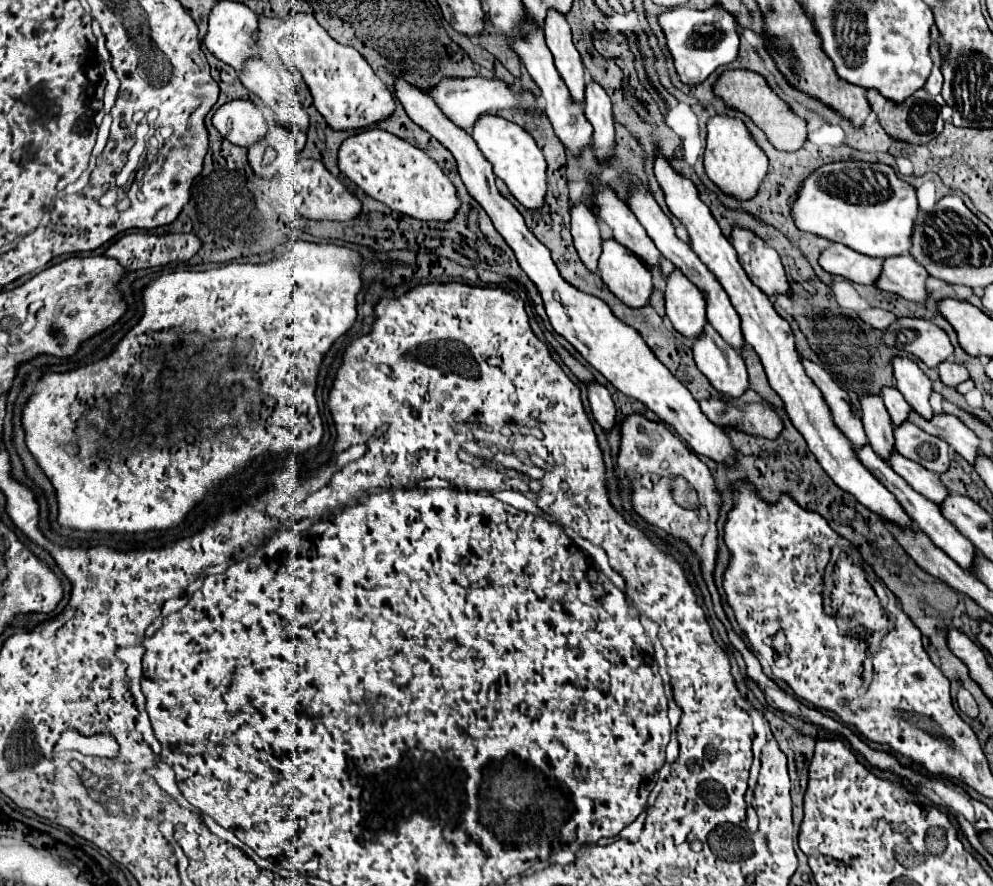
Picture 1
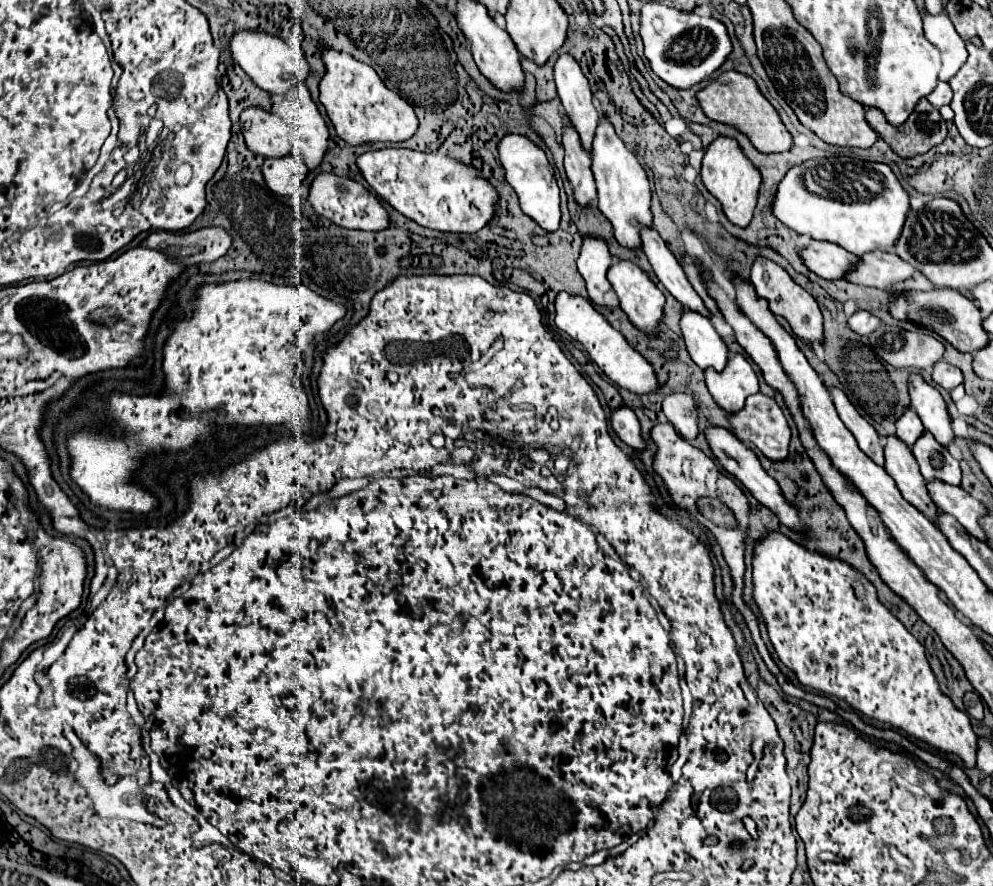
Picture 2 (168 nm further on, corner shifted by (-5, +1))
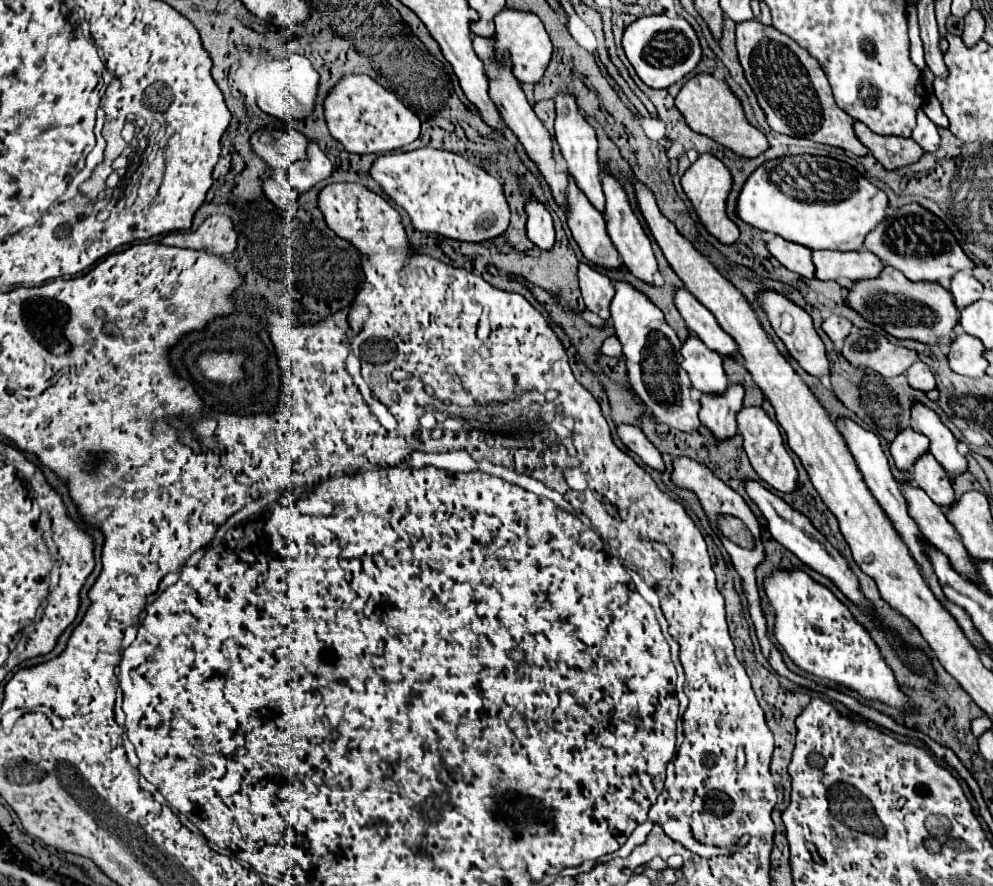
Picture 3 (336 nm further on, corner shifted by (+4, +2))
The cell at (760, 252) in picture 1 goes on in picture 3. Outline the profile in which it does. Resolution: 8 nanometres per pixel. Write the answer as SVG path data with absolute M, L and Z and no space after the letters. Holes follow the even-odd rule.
M762 289L758 291L758 305L764 309L764 313L768 315L768 321L774 329L774 333L782 339L782 343L786 345L788 353L798 361L798 365L814 375L814 377L822 377L822 375L828 375L828 359L826 359L826 349L824 349L824 343L820 341L816 329L814 329L814 323L812 323L812 317L806 309L802 309L800 305L796 305L794 301L790 301L788 297L784 297L782 293L774 291L774 289Z

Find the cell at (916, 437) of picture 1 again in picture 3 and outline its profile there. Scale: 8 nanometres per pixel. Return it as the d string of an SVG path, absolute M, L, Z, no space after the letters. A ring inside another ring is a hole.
M924 453L918 461L914 461L912 477L918 483L918 487L922 487L934 499L934 503L946 507L956 501L956 493L952 489L952 479L942 469L942 465L938 465L938 461L934 461L932 453Z

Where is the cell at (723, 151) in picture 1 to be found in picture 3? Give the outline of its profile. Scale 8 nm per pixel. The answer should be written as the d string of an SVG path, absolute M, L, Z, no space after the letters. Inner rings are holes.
M702 153L682 175L682 189L690 197L694 209L696 209L698 217L702 219L702 223L706 225L706 229L716 239L720 239L726 245L730 245L738 239L738 225L726 213L726 201L732 191L732 179L730 179L730 171L726 169L726 165L722 165L722 161L718 157L714 157L710 153Z

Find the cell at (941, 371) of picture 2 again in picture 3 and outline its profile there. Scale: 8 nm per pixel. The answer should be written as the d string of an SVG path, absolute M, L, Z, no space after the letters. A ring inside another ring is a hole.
M916 361L916 365L912 365L908 369L908 383L910 383L910 387L920 389L920 391L936 389L934 375L930 373L930 369L926 369L926 365L922 365L922 361Z

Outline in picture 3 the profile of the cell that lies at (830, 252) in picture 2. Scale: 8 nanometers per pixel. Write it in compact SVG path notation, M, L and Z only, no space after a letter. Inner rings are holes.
M762 233L762 239L768 245L768 251L790 271L798 273L800 277L814 279L814 261L810 261L812 249L806 249L804 245L786 241L778 237L776 233Z

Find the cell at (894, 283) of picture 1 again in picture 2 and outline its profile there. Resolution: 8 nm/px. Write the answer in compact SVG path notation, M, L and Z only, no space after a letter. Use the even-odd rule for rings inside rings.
M873 250L857 258L857 262L845 272L845 280L861 286L873 286L887 290L891 284L899 284L911 274L915 268L903 262L895 252L881 252Z

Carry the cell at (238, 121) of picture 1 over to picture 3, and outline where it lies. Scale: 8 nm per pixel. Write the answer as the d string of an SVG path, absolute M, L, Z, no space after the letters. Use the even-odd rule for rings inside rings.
M262 127L250 137L250 145L272 169L288 169L294 161L306 157L306 137L292 129Z

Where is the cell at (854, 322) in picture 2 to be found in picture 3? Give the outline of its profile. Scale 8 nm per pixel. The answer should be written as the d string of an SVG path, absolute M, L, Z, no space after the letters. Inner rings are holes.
M832 315L828 319L824 319L822 323L822 329L826 331L826 335L836 343L840 345L848 335L850 335L850 329L852 329L852 321L848 321L846 317L840 317L840 315Z

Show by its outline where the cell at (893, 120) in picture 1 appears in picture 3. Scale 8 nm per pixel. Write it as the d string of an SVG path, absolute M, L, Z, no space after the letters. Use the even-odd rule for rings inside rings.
M854 121L854 133L886 169L910 165L924 155L924 149L912 137L880 137L860 121Z

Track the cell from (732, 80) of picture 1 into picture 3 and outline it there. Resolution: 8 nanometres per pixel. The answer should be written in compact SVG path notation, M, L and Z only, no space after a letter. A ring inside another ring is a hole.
M698 73L694 75L678 93L676 107L682 111L686 123L696 131L702 133L720 145L732 149L740 157L758 157L762 155L770 145L762 131L758 131L754 125L748 123L740 99L732 93L728 83L722 79L714 79L710 73Z

